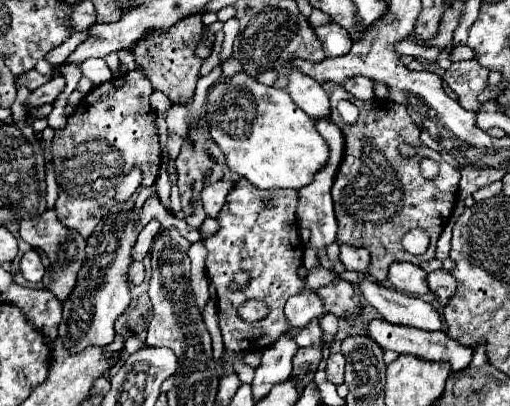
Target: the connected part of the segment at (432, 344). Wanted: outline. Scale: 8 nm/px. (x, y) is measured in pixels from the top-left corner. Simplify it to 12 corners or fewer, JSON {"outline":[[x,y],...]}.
{"outline":[[385,320],[369,324],[383,350],[465,370],[473,350],[445,332],[427,332]]}

